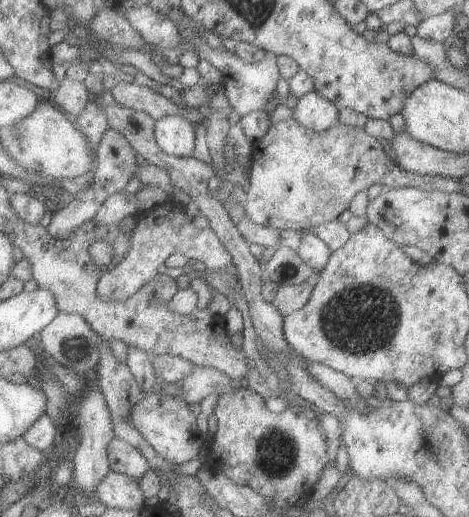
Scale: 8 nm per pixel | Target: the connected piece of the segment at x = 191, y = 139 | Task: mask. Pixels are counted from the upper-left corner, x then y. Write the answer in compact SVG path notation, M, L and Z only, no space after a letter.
M168 115L158 120L156 138L166 154L177 157L196 154L196 128L183 115Z

